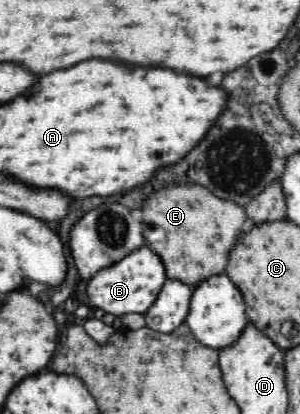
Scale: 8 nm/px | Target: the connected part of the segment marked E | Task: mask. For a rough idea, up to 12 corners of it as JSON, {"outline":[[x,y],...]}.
{"outline":[[201,186],[143,206],[143,236],[169,280],[227,272],[244,207]]}

